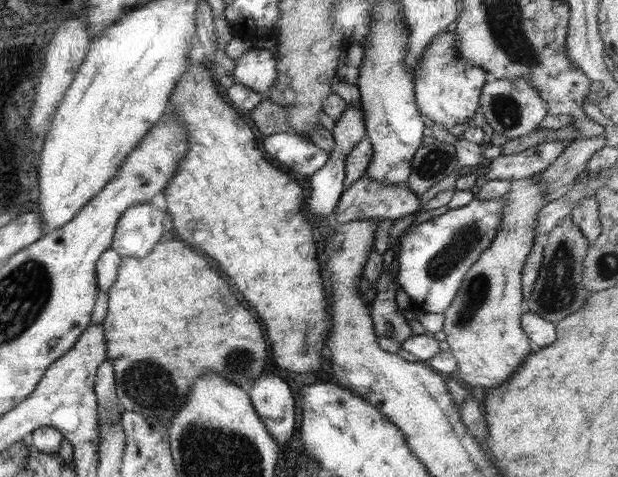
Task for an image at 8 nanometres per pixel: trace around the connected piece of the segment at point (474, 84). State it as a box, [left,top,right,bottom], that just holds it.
[414,31,490,131]

